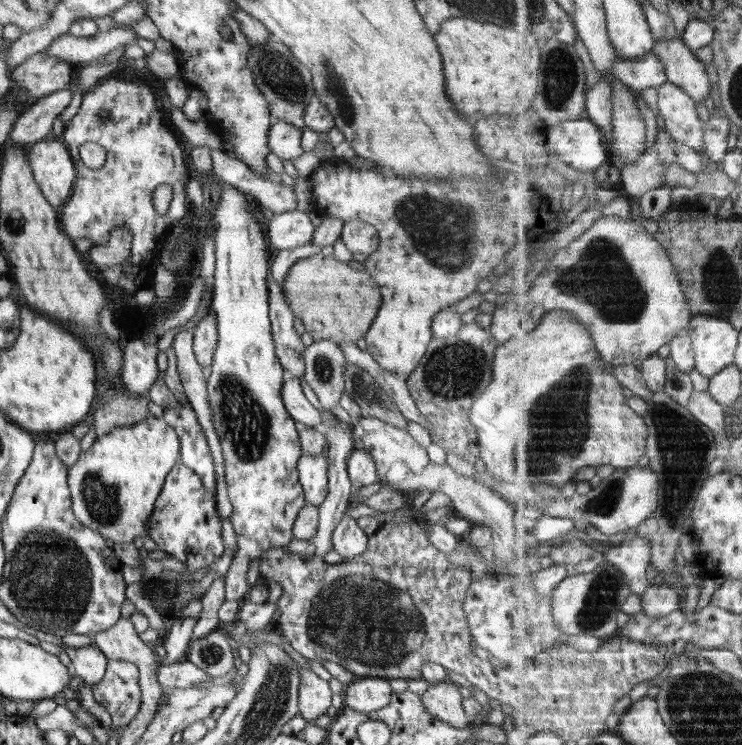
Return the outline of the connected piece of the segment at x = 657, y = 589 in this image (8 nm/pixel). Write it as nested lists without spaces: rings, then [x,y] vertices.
[[[672,584],[652,585],[643,594],[644,613],[650,616],[663,617],[682,609],[680,591]]]

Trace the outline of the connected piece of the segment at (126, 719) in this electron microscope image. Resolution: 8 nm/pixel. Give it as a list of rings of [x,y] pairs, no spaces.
[[[108,659],[102,680],[92,685],[96,702],[110,713],[112,728],[125,728],[139,711],[141,676],[133,662]]]

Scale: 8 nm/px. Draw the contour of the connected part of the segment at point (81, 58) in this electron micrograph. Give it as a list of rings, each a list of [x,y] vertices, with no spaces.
[[[116,25],[108,30],[91,37],[76,37],[69,32],[59,36],[43,53],[62,59],[73,65],[89,64],[101,60],[108,52],[128,46],[136,42],[137,34],[132,30],[124,30]]]

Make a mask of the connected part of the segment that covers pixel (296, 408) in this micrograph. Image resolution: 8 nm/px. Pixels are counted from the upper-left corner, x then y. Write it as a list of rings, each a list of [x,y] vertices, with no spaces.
[[[286,372],[282,384],[282,401],[296,424],[308,428],[322,428],[322,414],[310,404],[304,395],[301,380]]]

